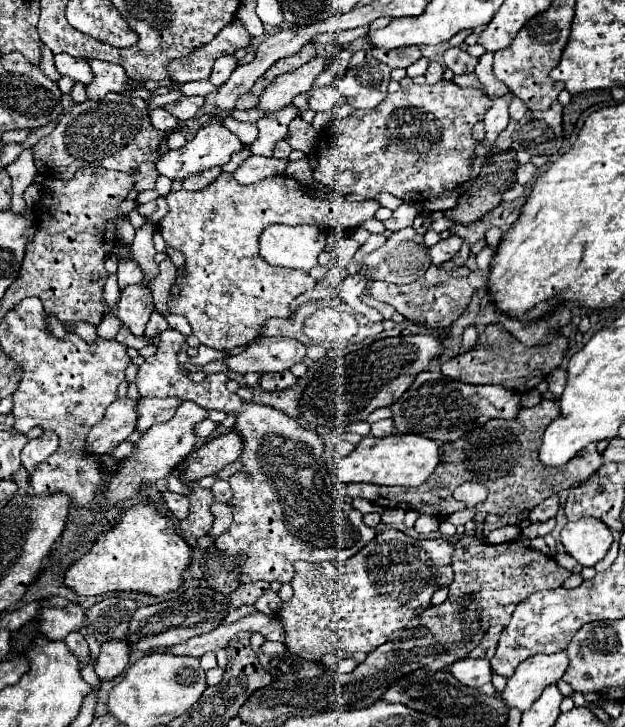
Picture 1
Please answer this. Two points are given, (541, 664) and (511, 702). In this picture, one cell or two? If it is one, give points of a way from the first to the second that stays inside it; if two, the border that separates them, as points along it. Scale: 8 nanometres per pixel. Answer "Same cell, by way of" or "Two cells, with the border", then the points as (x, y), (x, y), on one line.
Same cell, by way of (515, 688)

